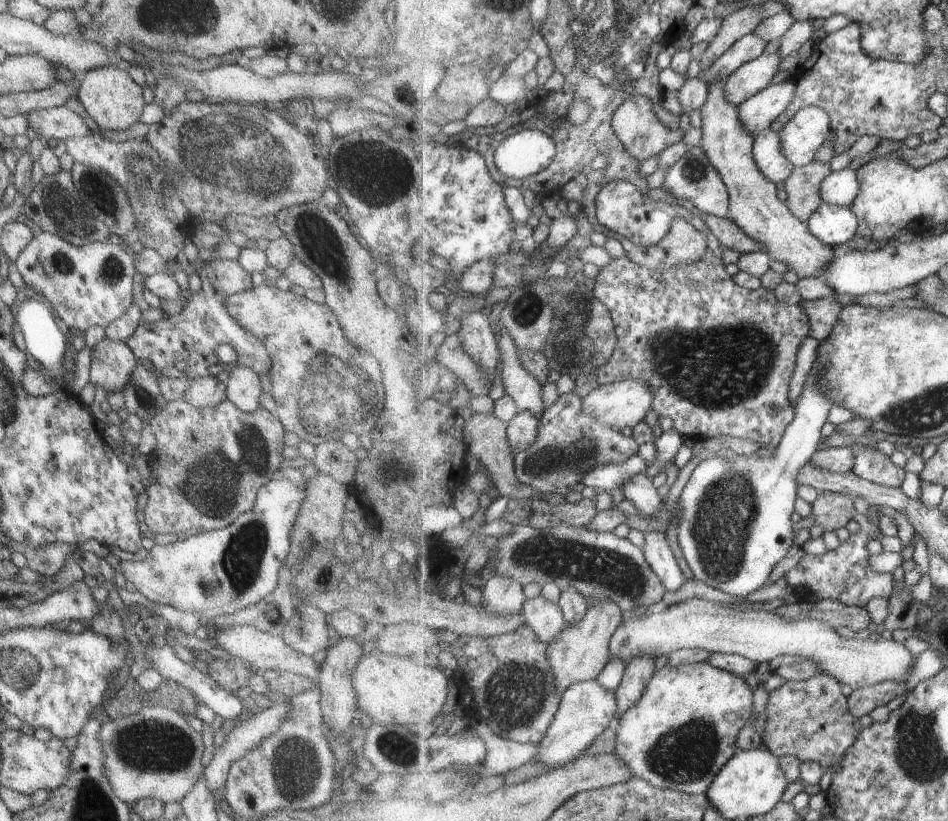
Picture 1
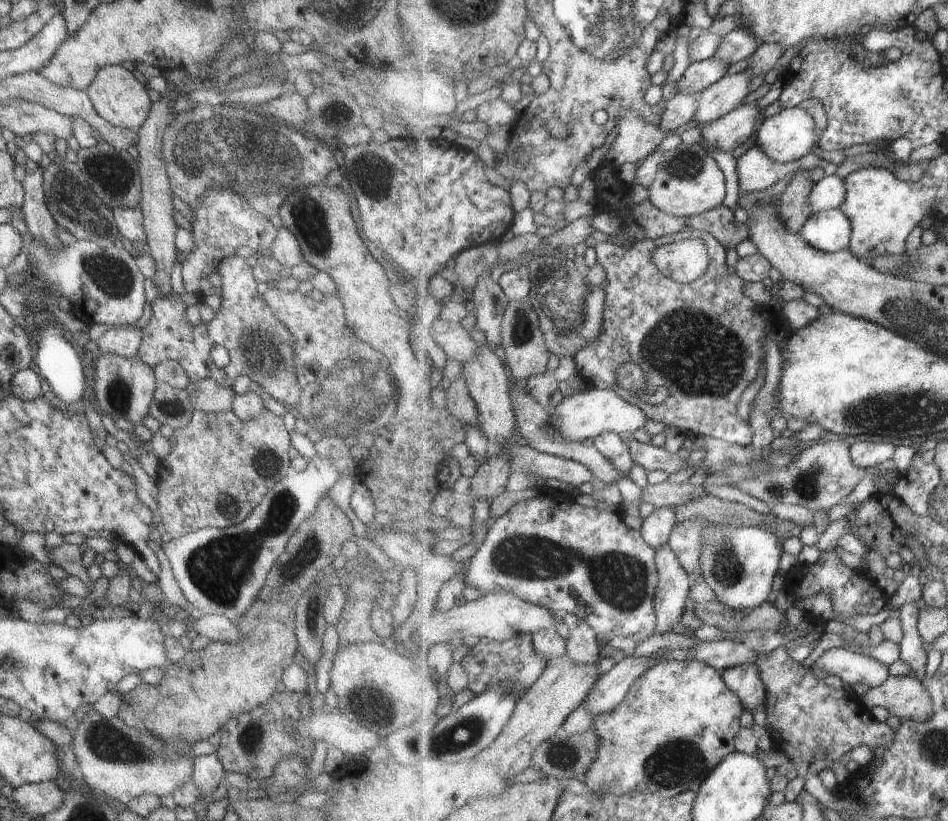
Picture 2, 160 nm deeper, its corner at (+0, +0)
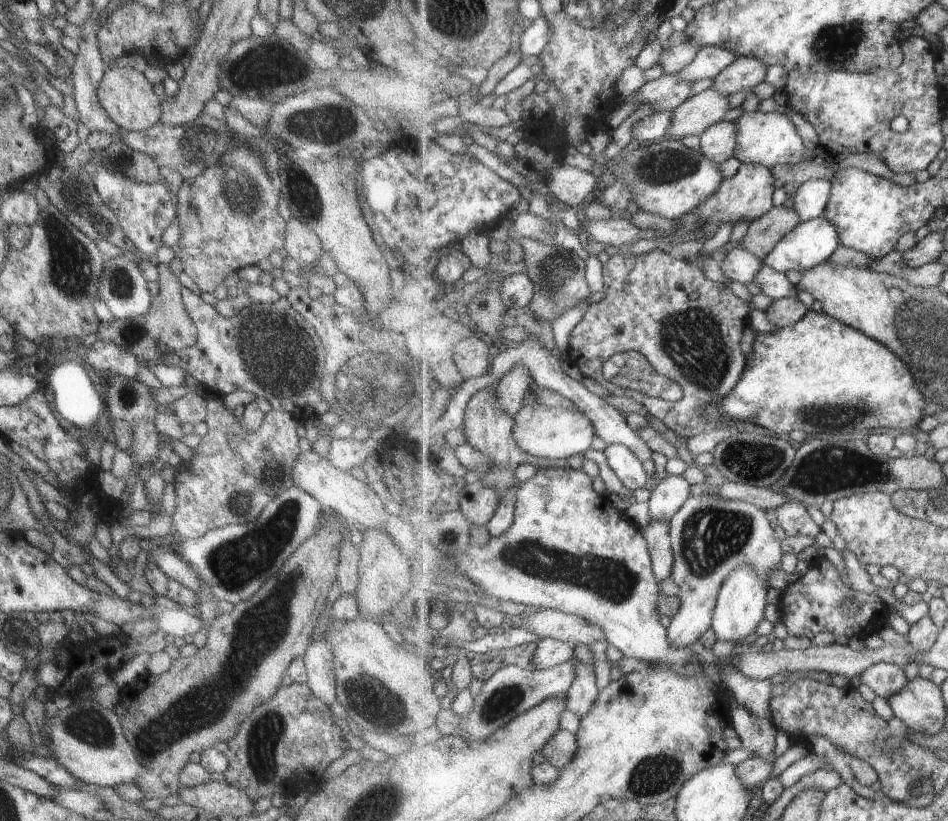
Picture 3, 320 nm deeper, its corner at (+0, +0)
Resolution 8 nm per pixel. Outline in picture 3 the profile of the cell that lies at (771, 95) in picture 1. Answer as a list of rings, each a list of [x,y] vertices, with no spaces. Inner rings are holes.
[[[721,120],[714,126],[709,126],[700,137],[700,152],[709,160],[723,164],[729,158],[735,156],[739,128],[737,122],[725,122]]]

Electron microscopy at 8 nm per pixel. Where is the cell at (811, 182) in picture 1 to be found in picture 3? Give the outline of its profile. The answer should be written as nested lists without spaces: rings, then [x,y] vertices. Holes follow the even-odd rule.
[[[775,206],[774,210],[749,225],[747,234],[741,241],[741,247],[747,248],[751,254],[764,260],[789,232],[803,222],[794,206]]]

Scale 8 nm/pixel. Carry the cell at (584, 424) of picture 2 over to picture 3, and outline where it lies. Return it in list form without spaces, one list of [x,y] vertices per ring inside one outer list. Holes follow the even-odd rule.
[[[531,395],[525,400],[523,408],[515,414],[515,421],[514,436],[519,448],[537,458],[568,459],[574,454],[590,450],[590,441],[595,436],[595,428],[581,408],[576,405],[573,410],[541,406]]]

